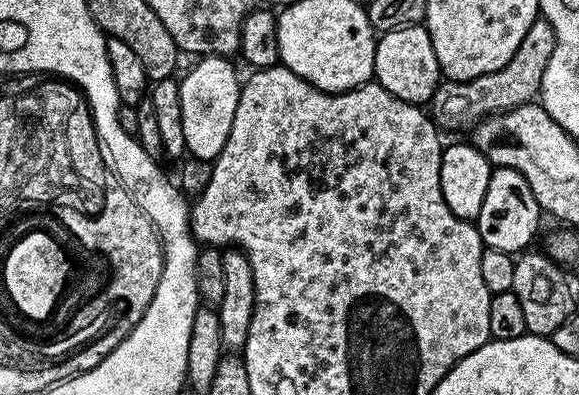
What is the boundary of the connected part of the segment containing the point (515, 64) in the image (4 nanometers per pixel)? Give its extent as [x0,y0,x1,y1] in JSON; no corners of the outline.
[431,18,555,132]

